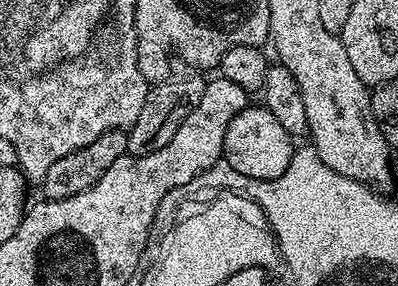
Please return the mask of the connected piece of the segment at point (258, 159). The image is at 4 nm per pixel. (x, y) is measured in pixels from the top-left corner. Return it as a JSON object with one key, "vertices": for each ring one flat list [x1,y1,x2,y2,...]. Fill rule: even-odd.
{"vertices":[[249,104,226,128,224,137,223,161,234,168,234,172,242,172,242,176,250,176,254,180,274,180,290,168,294,138,278,124,274,112,270,112,263,104]]}

